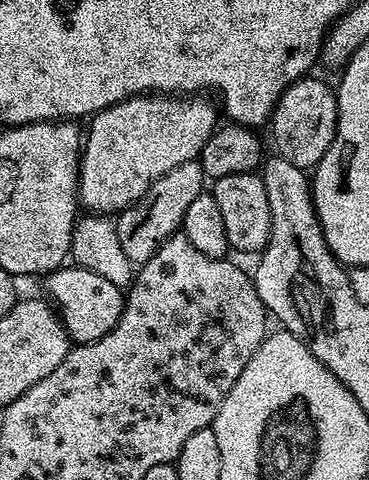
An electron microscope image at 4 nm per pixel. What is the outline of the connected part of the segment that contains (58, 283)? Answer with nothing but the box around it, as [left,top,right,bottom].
[42,265,126,344]

